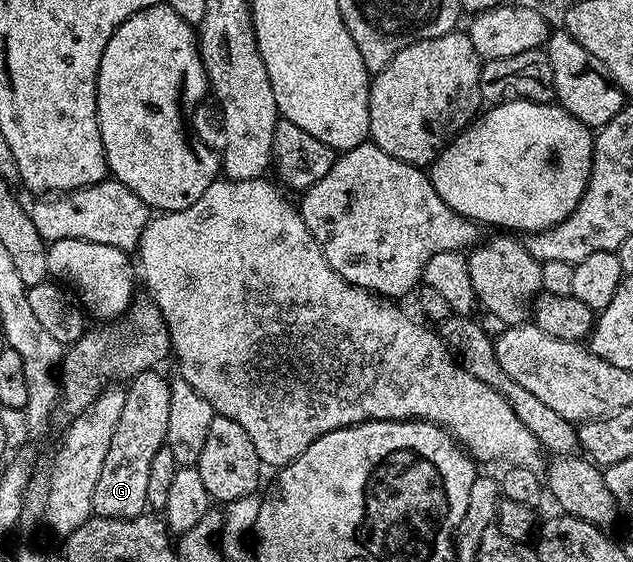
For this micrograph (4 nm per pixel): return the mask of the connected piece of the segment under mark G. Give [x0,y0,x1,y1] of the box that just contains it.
[91,370,171,520]

